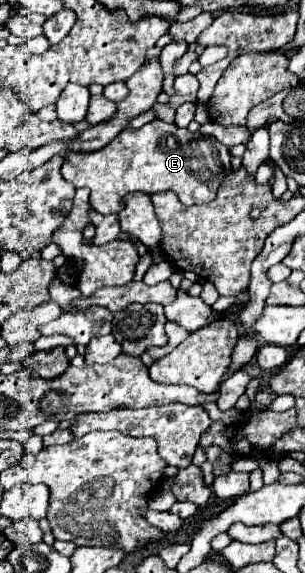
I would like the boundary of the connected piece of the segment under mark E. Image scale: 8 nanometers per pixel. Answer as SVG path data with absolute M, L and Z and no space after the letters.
M154 119L152 123L140 127L140 129L124 129L112 143L106 147L84 153L84 151L66 151L62 155L62 177L72 183L74 187L88 187L90 193L90 205L100 215L118 213L122 209L122 199L128 193L158 193L158 191L174 191L182 205L202 205L210 203L216 197L216 191L222 183L222 179L230 173L230 151L222 143L218 143L214 137L204 137L200 133L190 133L188 129L180 129L176 125L168 125L160 119Z

